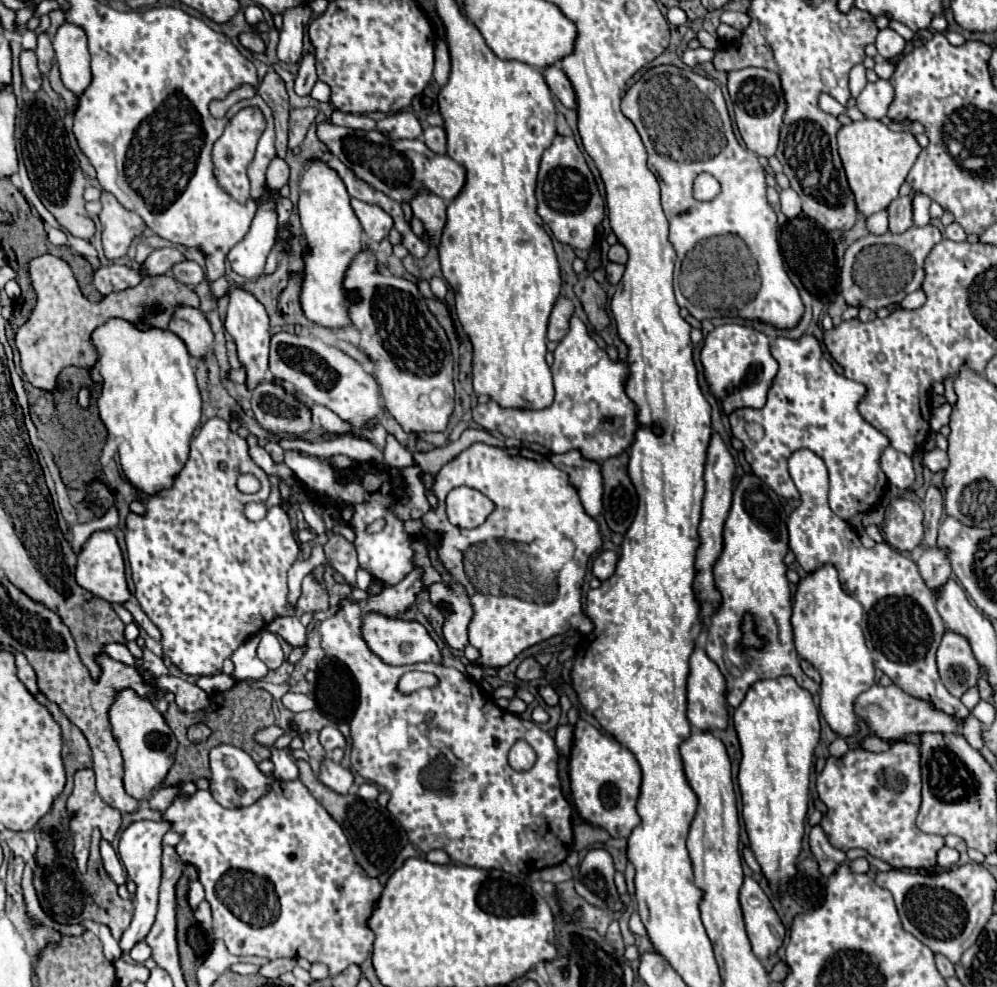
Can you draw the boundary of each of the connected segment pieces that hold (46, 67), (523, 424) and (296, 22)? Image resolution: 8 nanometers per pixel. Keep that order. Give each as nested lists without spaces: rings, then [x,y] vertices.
[[[40,34],[38,36],[36,56],[38,56],[38,68],[40,68],[42,76],[48,76],[48,72],[52,68],[52,60],[54,60],[54,50],[52,50],[52,44],[50,44],[48,34]]]
[[[570,318],[570,330],[554,350],[554,402],[546,410],[504,410],[496,402],[478,404],[472,410],[472,420],[488,432],[500,432],[506,438],[536,442],[550,452],[562,454],[578,448],[590,460],[606,460],[626,450],[634,438],[636,408],[624,392],[628,368],[622,362],[612,362],[604,350],[588,336],[584,322]]]
[[[302,4],[286,10],[282,16],[284,16],[284,26],[280,30],[278,58],[280,62],[296,64],[302,58],[302,34],[304,26],[312,20],[312,8],[308,4]]]

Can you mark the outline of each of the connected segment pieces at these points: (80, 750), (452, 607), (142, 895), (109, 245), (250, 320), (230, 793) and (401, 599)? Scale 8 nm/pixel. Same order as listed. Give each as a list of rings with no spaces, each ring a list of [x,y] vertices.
[[[36,694],[36,700],[46,706],[50,710],[50,714],[54,716],[54,720],[58,722],[58,726],[62,728],[62,760],[64,760],[64,770],[66,770],[66,780],[68,780],[68,788],[64,790],[64,794],[58,798],[58,806],[62,806],[64,810],[64,800],[70,794],[70,786],[72,786],[72,776],[76,770],[80,768],[88,768],[92,766],[92,754],[88,748],[86,738],[82,736],[82,732],[60,712],[60,708],[50,702],[48,698],[44,698],[44,694]]]
[[[448,582],[448,586],[434,584],[430,586],[430,602],[444,612],[442,632],[448,646],[454,650],[464,650],[469,643],[466,628],[474,614],[464,588],[456,582]]]
[[[140,820],[130,824],[122,838],[120,838],[120,846],[118,846],[118,856],[126,868],[128,878],[136,884],[136,894],[134,894],[134,916],[130,926],[123,933],[119,945],[122,954],[128,954],[134,944],[142,942],[148,934],[148,930],[152,928],[154,916],[156,916],[156,906],[158,906],[158,886],[160,886],[160,860],[162,860],[162,838],[164,834],[170,830],[170,822],[160,820],[160,822],[152,822],[152,820]]]
[[[102,190],[100,202],[102,202],[102,212],[98,214],[98,218],[102,222],[102,246],[104,254],[114,260],[126,254],[132,240],[142,236],[146,224],[142,222],[142,218],[138,218],[138,214],[126,210],[114,198],[114,194],[106,190]]]
[[[232,286],[230,300],[228,300],[228,314],[226,314],[226,330],[232,334],[238,346],[238,360],[248,370],[248,388],[254,388],[258,382],[268,378],[268,350],[270,350],[270,326],[268,314],[264,304],[260,304],[250,292],[244,288]]]
[[[222,744],[210,750],[210,770],[212,770],[210,794],[224,808],[240,808],[240,806],[254,804],[260,796],[266,794],[268,784],[274,780],[272,776],[262,774],[256,762],[244,750],[236,746],[228,746],[228,744]]]
[[[412,570],[402,582],[398,582],[396,586],[384,588],[378,596],[370,598],[364,604],[366,612],[382,612],[388,616],[394,616],[396,612],[406,610],[410,604],[414,604],[416,594],[422,590],[422,582],[420,582],[420,572]]]

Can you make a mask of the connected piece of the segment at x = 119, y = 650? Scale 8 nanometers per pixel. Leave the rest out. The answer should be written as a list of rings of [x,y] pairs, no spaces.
[[[112,642],[110,646],[106,646],[104,652],[106,652],[110,658],[120,660],[120,662],[124,662],[124,664],[136,664],[136,662],[134,662],[134,656],[130,654],[130,650],[128,650],[126,646],[118,644],[118,642]]]

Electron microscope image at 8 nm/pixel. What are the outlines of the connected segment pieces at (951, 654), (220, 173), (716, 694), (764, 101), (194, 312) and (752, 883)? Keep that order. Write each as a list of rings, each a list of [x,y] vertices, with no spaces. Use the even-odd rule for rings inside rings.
[[[946,632],[938,648],[938,674],[946,690],[962,698],[966,690],[976,686],[980,666],[972,654],[970,644],[954,632]]]
[[[244,108],[238,114],[234,114],[224,130],[224,134],[216,140],[214,148],[212,148],[212,162],[214,162],[214,176],[218,180],[218,184],[236,200],[246,204],[246,200],[250,200],[250,180],[246,176],[246,168],[254,158],[254,148],[256,142],[260,138],[260,134],[264,132],[266,124],[264,124],[264,116],[258,108]]]
[[[696,646],[688,674],[688,720],[698,730],[726,728],[726,680],[708,654]]]
[[[742,68],[728,74],[728,92],[734,102],[734,116],[736,126],[740,130],[740,136],[748,150],[756,152],[758,156],[774,156],[778,148],[778,134],[782,116],[786,110],[784,94],[780,88],[778,74],[764,70],[764,68]]]
[[[176,306],[170,320],[170,332],[178,334],[184,340],[188,352],[194,358],[202,358],[214,340],[210,322],[200,308],[192,306]]]
[[[744,878],[740,890],[740,906],[756,958],[766,960],[768,956],[776,954],[784,940],[784,926],[768,896],[754,878]]]

